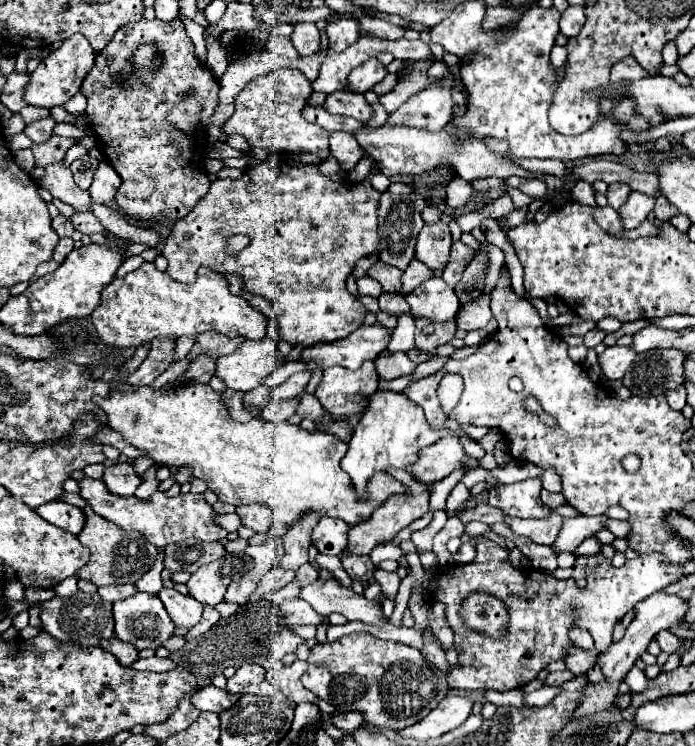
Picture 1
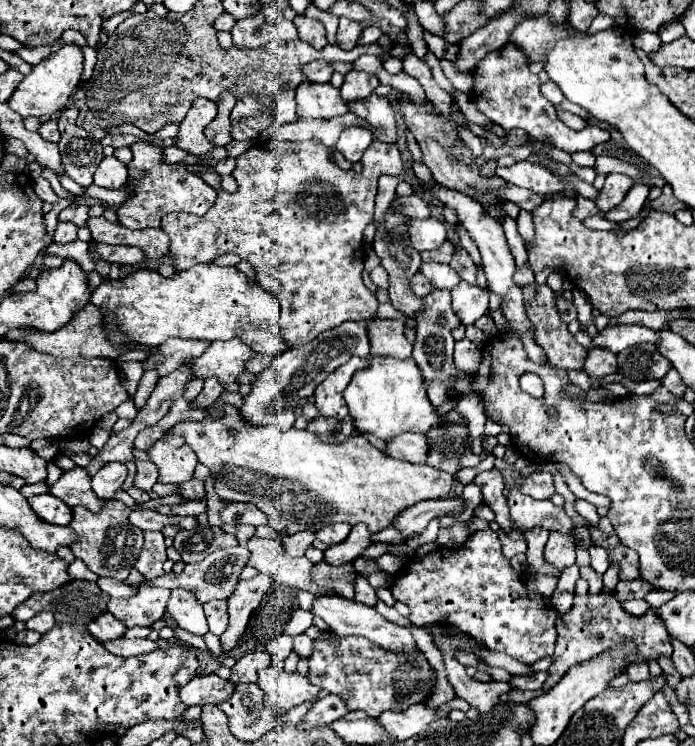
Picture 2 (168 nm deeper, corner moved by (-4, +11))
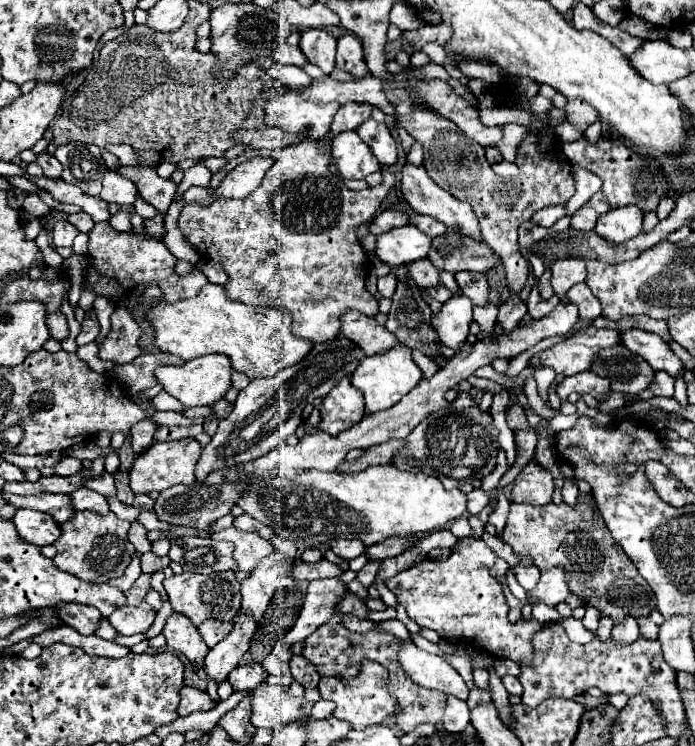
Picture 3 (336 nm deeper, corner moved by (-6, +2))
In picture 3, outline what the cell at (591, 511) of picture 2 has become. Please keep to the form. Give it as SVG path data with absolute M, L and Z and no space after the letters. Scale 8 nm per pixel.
M566 480L564 486L562 486L562 498L566 504L574 506L576 504L576 498L578 498L578 486L574 480Z

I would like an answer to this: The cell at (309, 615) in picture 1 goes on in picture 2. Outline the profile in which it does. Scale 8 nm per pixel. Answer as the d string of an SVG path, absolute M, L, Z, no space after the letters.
M316 597L310 613L314 617L324 619L330 625L330 631L336 633L336 635L340 635L340 637L360 635L360 637L370 639L376 645L382 645L384 649L390 649L390 651L394 649L396 653L414 653L414 649L418 649L416 643L414 643L414 637L410 635L410 631L406 627L400 627L396 623L386 621L382 615L376 613L374 607L366 607L362 603L348 601L344 597Z

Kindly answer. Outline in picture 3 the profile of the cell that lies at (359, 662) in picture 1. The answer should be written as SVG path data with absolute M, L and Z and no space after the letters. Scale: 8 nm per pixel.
M362 661L360 674L356 678L322 678L318 692L324 700L332 700L336 702L336 710L334 716L338 720L346 720L352 724L354 730L364 730L366 726L372 724L382 724L386 722L394 710L396 710L396 700L388 696L388 670L378 664L378 662Z

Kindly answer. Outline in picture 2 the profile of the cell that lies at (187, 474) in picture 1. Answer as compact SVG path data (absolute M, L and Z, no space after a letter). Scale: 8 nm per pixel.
M162 437L148 449L150 461L160 469L160 483L184 483L194 477L198 465L196 453L184 443L182 437Z

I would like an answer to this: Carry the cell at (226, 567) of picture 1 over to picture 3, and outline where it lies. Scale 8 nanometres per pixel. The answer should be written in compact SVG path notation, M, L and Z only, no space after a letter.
M182 572L174 574L163 581L164 589L168 595L172 610L178 614L188 616L194 626L200 626L208 616L218 618L222 622L232 622L234 616L240 610L240 582L236 580L234 572L220 572L220 574L192 574L192 572Z

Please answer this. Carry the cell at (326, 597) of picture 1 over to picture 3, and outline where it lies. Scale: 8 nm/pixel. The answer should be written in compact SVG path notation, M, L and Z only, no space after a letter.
M230 526L226 530L220 530L220 532L214 532L212 538L216 540L230 540L236 544L236 550L234 550L234 556L236 560L242 560L242 566L238 570L242 572L248 572L250 568L254 568L262 556L270 554L270 550L266 552L262 546L270 546L270 542L266 540L260 540L256 534L248 534L248 532L238 532L238 528Z

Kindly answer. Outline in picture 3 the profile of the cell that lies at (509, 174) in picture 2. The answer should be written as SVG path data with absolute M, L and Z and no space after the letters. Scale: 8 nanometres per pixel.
M502 160L498 164L492 164L492 170L502 178L514 178L518 174L518 166L512 164L512 162L506 162L506 160Z

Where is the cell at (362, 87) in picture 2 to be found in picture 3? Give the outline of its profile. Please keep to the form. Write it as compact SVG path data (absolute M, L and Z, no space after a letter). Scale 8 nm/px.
M348 102L344 108L338 110L338 114L332 120L332 134L340 134L346 130L356 130L366 118L370 118L372 108L368 104L356 104Z

